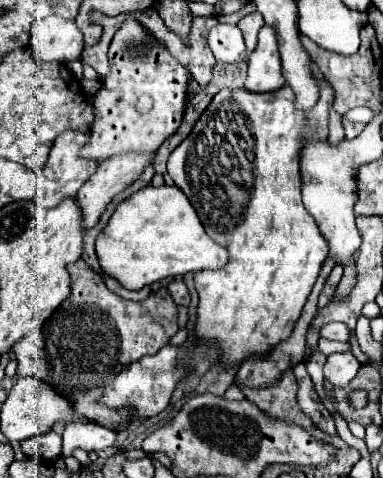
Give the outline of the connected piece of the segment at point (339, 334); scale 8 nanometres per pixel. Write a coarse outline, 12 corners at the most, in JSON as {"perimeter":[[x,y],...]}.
{"perimeter":[[327,322],[321,338],[348,342],[350,332],[341,322]]}

